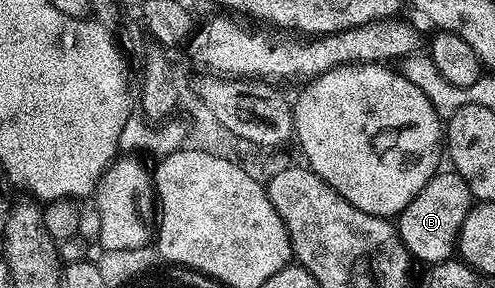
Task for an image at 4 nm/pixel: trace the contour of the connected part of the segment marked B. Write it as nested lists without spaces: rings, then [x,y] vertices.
[[[438,171],[407,203],[407,207],[396,218],[397,234],[401,242],[407,247],[410,258],[425,261],[426,266],[440,261],[448,261],[454,256],[457,248],[457,236],[463,227],[463,219],[467,219],[469,210],[473,208],[475,198],[467,183],[458,173],[452,171]]]

